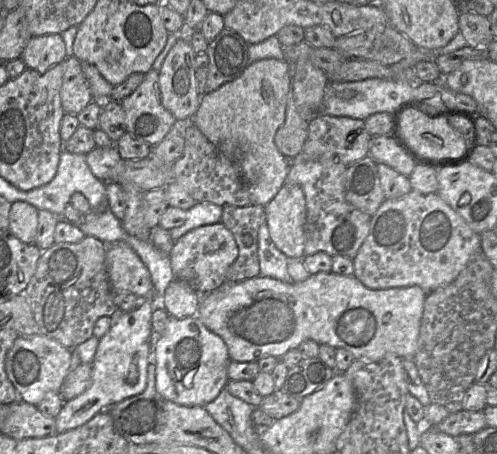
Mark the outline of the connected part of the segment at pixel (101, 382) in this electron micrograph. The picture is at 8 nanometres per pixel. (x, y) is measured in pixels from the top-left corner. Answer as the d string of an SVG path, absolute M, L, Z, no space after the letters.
M156 296L147 299L139 308L131 312L116 310L112 324L106 334L99 339L91 364L92 382L89 388L77 397L65 401L55 418L56 434L85 424L93 416L129 397L141 394L147 386L147 366L152 362L155 333L151 326L151 316L158 306Z

